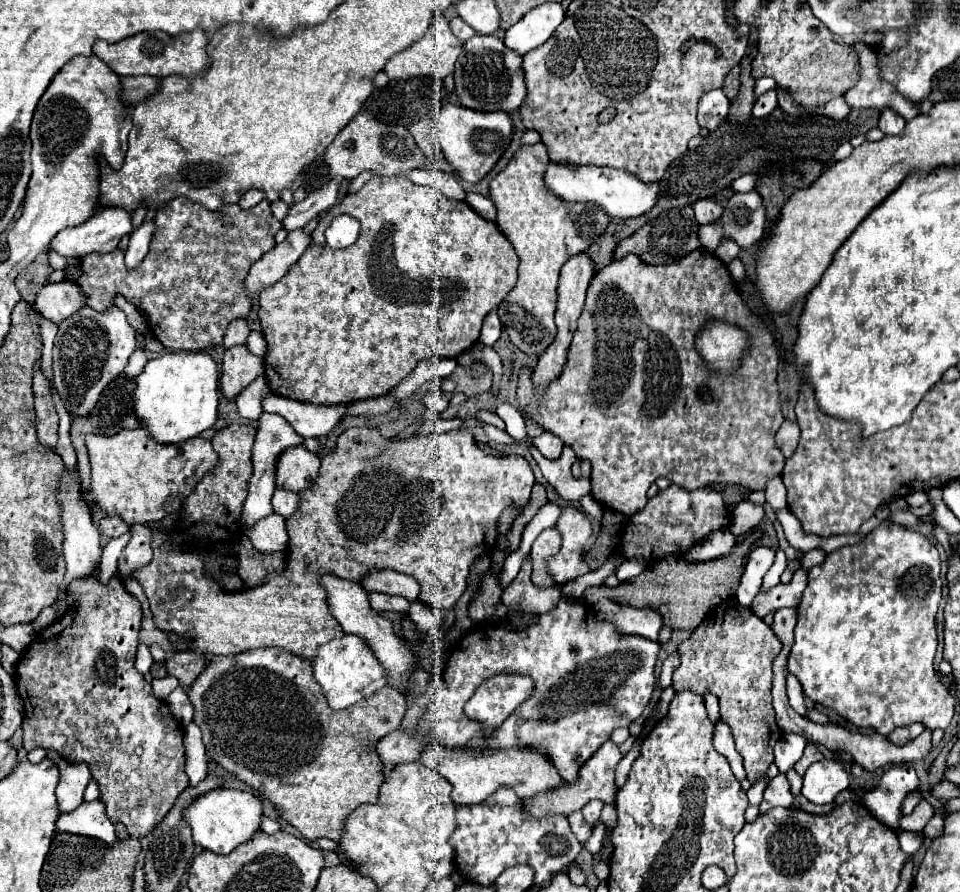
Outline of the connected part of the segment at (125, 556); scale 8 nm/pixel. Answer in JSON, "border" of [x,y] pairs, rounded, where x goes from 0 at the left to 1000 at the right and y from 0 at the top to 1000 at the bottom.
{"border":[[[147,587],[136,590],[136,605],[124,623],[124,643],[136,646],[143,637],[155,632],[159,623],[157,605],[159,605],[159,599],[153,590],[147,590]]]}

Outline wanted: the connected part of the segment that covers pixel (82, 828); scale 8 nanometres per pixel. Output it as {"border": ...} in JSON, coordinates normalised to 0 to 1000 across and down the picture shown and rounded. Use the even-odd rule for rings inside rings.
{"border":[[[105,897],[86,899],[76,910],[64,913],[59,919],[59,930],[72,933],[72,935],[97,937],[97,939],[103,939],[111,946],[118,946],[122,942],[120,926],[111,917],[109,901]]]}

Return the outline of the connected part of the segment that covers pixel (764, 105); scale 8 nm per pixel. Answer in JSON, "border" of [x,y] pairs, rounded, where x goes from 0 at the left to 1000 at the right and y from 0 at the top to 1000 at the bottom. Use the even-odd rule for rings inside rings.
{"border":[[[801,101],[801,103],[797,103],[795,108],[791,108],[791,110],[786,112],[782,130],[784,130],[784,132],[795,132],[795,130],[799,130],[801,126],[805,126],[807,121],[809,121],[809,103],[807,103],[807,101]]]}

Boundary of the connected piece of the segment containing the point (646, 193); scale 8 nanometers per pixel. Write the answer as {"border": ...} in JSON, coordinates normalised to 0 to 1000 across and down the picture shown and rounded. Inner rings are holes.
{"border":[[[572,184],[568,193],[568,206],[576,213],[582,222],[593,226],[616,226],[628,233],[639,244],[664,244],[674,240],[689,220],[689,204],[668,204],[661,195],[643,188],[618,188],[618,186],[584,186]]]}

